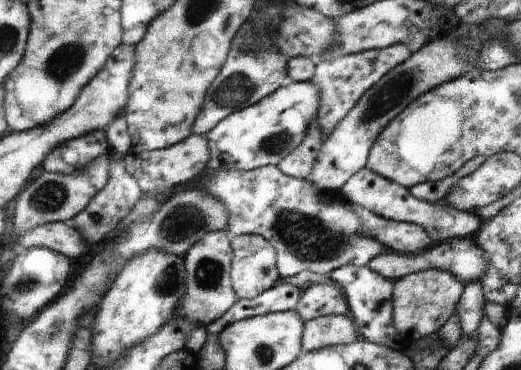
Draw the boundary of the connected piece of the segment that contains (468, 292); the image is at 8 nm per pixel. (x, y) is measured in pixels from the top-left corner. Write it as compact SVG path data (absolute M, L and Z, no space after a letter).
M479 280L465 284L465 293L457 305L456 312L460 319L463 334L471 335L478 331L483 318L483 306L486 302Z

